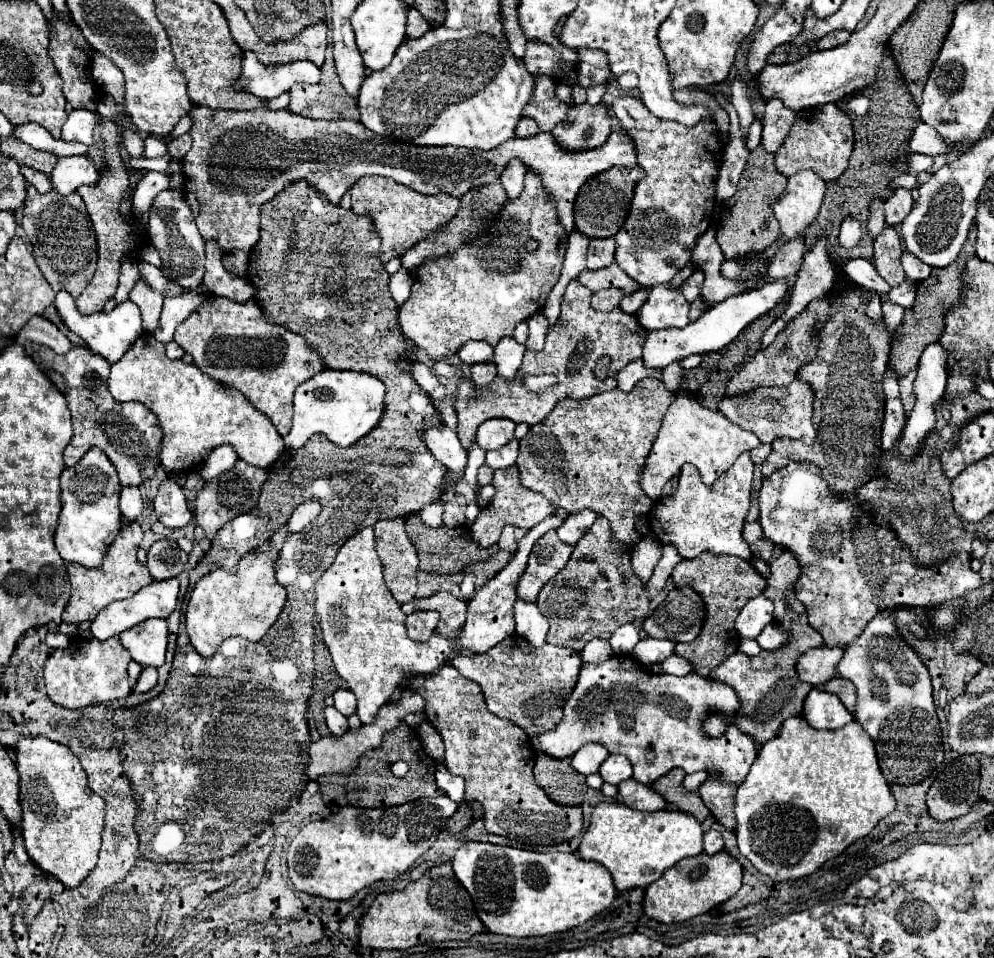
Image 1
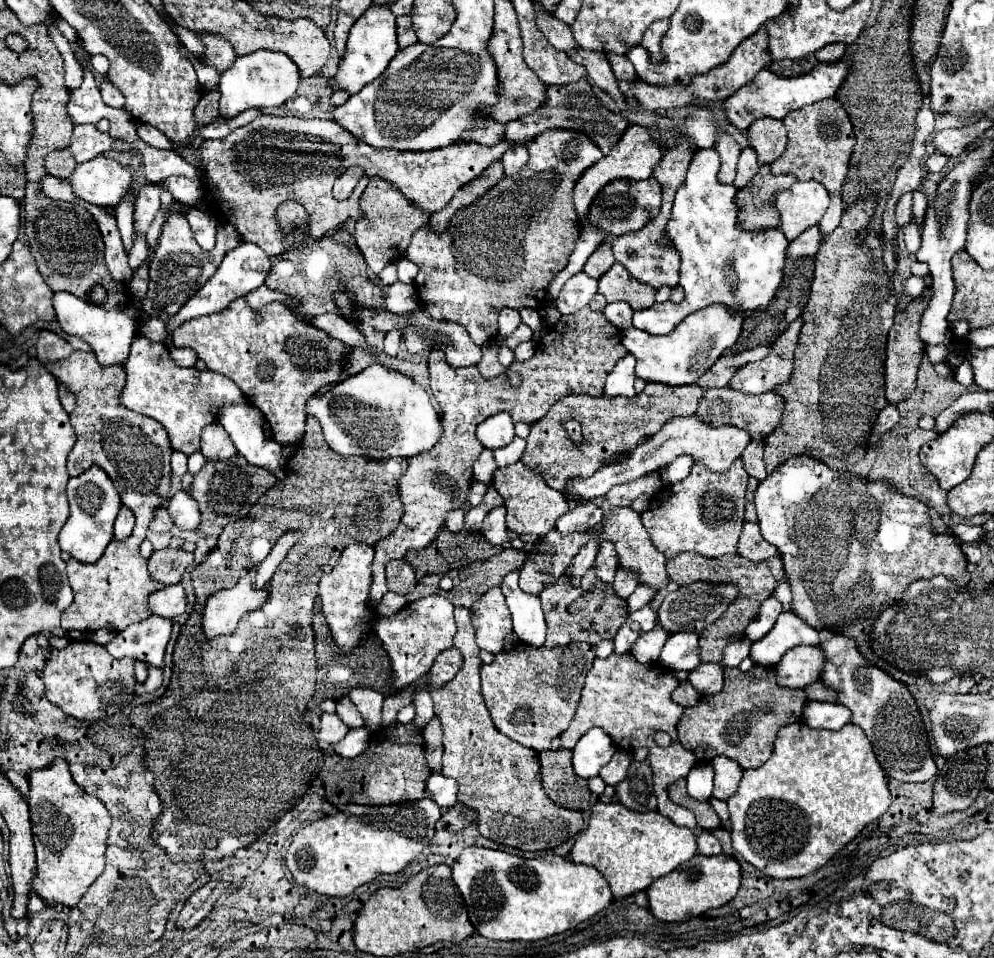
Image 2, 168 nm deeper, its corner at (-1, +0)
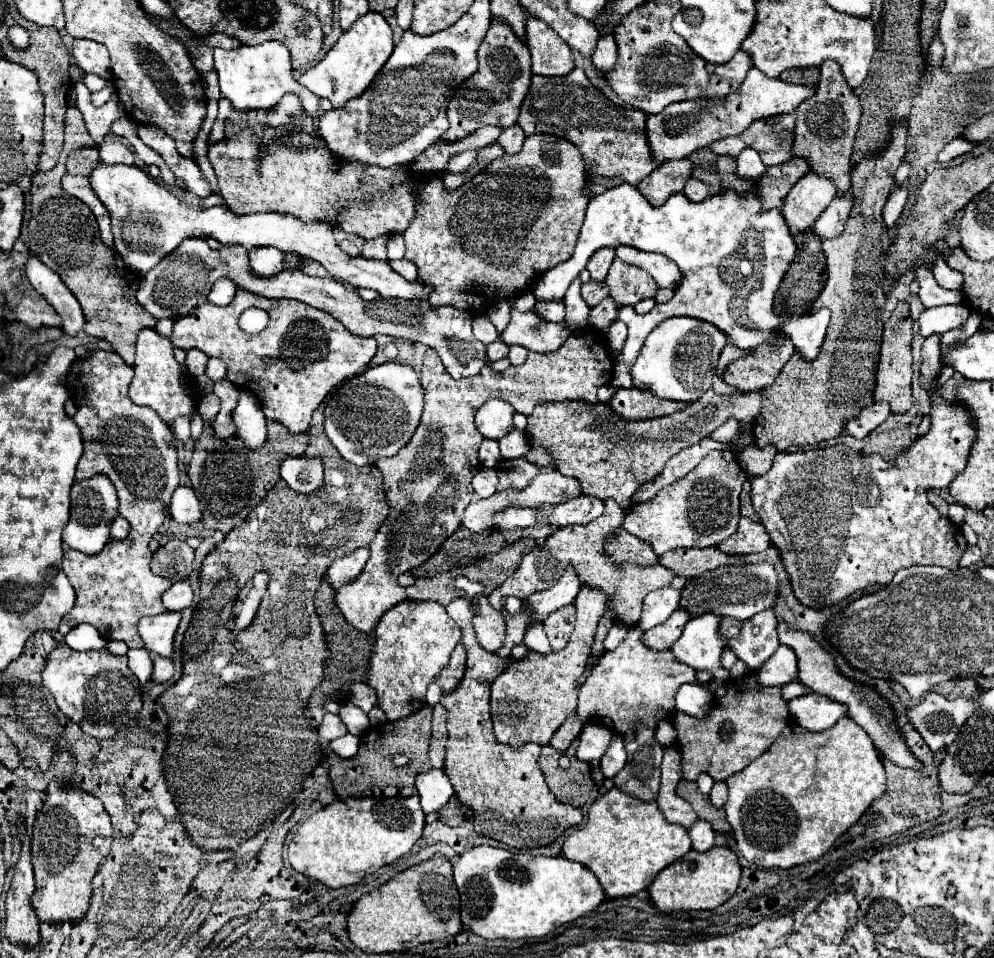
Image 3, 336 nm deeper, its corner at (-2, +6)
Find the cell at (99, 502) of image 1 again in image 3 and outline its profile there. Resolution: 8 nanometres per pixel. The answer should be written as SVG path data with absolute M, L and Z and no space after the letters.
M97 474L91 480L75 482L71 488L71 518L63 530L65 546L83 554L99 554L103 546L109 542L109 528L117 516L117 506L119 502L115 486L111 486L111 480L107 476Z

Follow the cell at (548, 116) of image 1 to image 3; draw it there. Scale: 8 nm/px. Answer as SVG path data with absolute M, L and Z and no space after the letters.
M493 20L479 46L477 60L479 70L471 78L467 78L467 82L461 82L457 86L451 102L447 104L449 128L441 136L443 142L457 142L483 126L507 128L517 122L521 102L527 94L527 86L531 84L531 60L527 54L527 46L519 38L515 38L515 32L509 26Z

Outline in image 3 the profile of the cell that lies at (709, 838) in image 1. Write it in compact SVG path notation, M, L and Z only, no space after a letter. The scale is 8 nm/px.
M697 820L691 828L689 828L689 838L693 842L693 848L697 852L707 852L709 848L713 848L715 844L715 832L711 828L709 822L705 820Z

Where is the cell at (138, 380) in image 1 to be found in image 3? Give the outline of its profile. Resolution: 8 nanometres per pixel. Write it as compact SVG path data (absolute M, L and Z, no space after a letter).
M145 328L139 332L137 338L137 356L135 356L135 364L133 364L135 376L133 382L129 386L129 398L139 404L139 406L149 406L153 408L167 424L173 424L173 420L177 416L187 416L191 418L193 414L193 394L195 390L189 394L185 394L185 390L181 388L181 368L173 356L173 346L167 338L163 338L161 334L157 334L151 328Z

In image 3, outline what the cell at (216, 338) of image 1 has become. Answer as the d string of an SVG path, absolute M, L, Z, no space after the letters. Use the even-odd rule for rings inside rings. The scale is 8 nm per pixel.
M237 290L229 306L205 302L179 318L173 326L171 342L175 348L199 348L207 356L221 358L229 372L227 378L241 390L257 396L267 420L281 422L291 432L307 432L313 412L341 380L365 372L377 352L375 338L355 338L331 314L311 308L291 298L263 298L247 290ZM259 306L269 314L269 324L261 336L243 332L237 324L243 310Z

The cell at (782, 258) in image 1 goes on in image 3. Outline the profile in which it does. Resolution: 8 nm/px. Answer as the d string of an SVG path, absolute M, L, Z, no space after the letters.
M851 190L845 192L845 194L841 194L841 196L837 196L837 198L831 202L831 206L817 218L813 230L815 230L821 238L835 238L837 234L843 232L853 204L855 204L855 196L853 196Z

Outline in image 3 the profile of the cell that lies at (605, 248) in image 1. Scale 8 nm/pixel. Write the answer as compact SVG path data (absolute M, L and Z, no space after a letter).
M601 248L597 250L591 258L589 258L589 264L587 264L587 270L591 274L591 280L595 282L603 282L607 272L609 272L609 266L615 258L615 250L613 248Z

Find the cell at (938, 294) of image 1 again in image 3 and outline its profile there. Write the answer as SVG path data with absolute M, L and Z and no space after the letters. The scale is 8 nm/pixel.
M891 316L883 328L881 356L877 364L877 382L873 398L875 402L889 402L891 414L905 414L913 406L911 398L911 376L913 376L913 360L911 360L911 318Z

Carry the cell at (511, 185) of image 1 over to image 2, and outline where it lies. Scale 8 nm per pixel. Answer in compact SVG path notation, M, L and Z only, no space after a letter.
M518 144L518 148L510 148L510 152L506 152L506 156L502 156L502 164L504 164L504 174L512 176L518 174L528 162L528 150L524 146Z

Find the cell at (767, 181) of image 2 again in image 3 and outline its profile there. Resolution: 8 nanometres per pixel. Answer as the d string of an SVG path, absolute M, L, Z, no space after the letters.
M791 158L791 162L767 168L759 182L759 198L763 202L763 208L781 208L787 192L809 170L811 166L807 158Z

